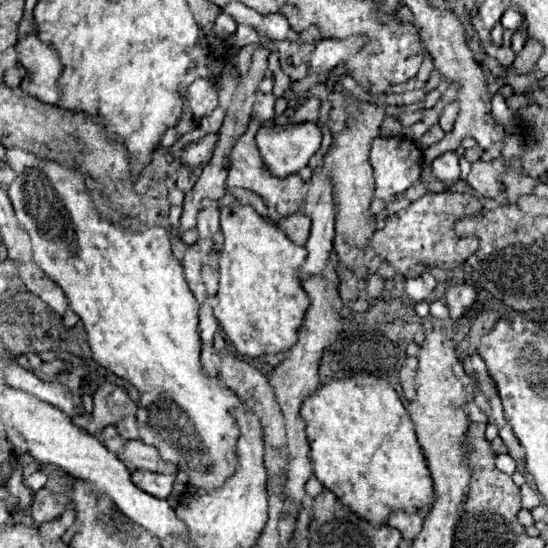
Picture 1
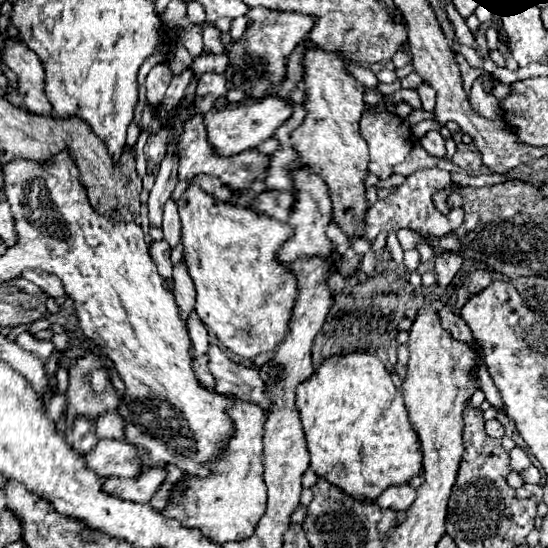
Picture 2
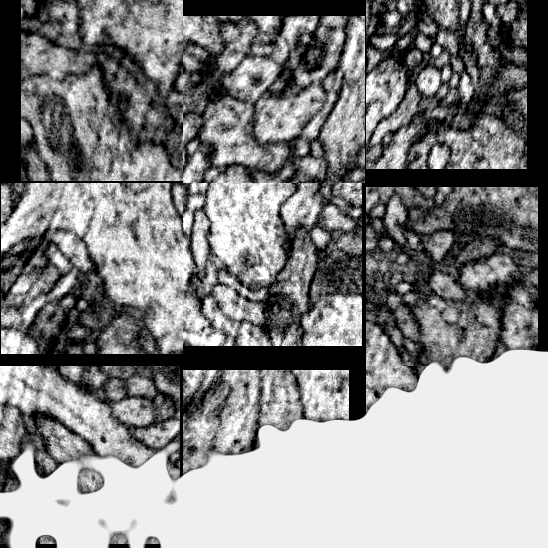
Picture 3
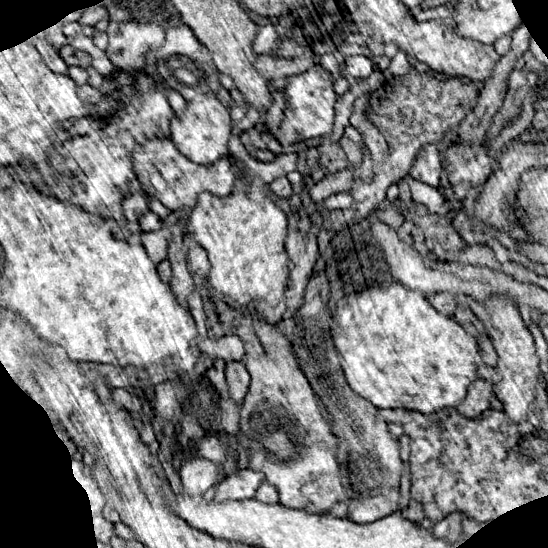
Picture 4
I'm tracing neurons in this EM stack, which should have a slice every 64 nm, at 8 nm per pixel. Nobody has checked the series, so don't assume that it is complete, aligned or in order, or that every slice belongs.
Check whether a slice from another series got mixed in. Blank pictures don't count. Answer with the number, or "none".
none

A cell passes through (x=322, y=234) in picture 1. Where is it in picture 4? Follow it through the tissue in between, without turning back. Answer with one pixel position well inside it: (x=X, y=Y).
(x=303, y=252)

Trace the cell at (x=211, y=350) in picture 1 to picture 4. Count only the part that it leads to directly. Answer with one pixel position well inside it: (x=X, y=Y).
(x=238, y=378)

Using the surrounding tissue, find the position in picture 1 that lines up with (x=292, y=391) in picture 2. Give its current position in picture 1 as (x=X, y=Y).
(x=297, y=396)

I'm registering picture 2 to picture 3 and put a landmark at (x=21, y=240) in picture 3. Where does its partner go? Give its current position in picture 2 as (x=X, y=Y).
(x=1, y=280)

